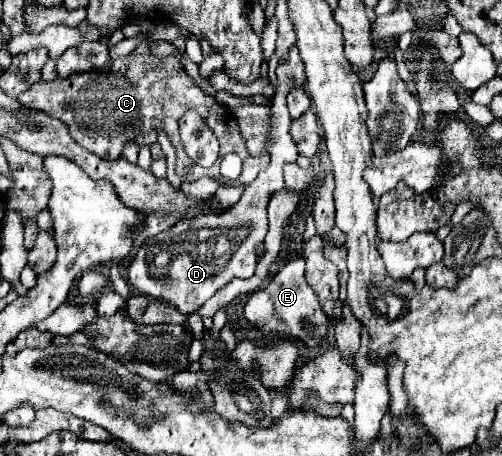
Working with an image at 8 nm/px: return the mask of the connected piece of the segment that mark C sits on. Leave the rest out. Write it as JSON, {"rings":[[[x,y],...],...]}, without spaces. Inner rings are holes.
{"rings":[[[144,40],[139,44],[124,62],[110,62],[94,72],[74,74],[64,80],[62,78],[56,78],[52,82],[40,80],[32,88],[28,88],[18,98],[18,102],[32,110],[42,110],[48,116],[56,116],[70,128],[72,138],[80,146],[88,148],[90,152],[98,154],[100,158],[112,158],[112,160],[122,154],[122,148],[126,142],[134,140],[142,130],[146,132],[146,116],[148,116],[148,120],[152,120],[152,126],[166,130],[166,134],[170,136],[170,140],[176,148],[176,154],[178,154],[176,172],[180,174],[182,180],[194,180],[194,174],[198,178],[198,172],[194,170],[196,166],[192,166],[190,158],[186,156],[182,142],[180,142],[180,132],[178,132],[178,122],[188,108],[194,109],[202,119],[203,115],[212,110],[212,115],[206,118],[206,123],[220,140],[220,156],[234,152],[242,160],[246,160],[246,164],[244,164],[246,176],[240,176],[236,180],[236,184],[250,184],[256,178],[256,172],[260,168],[266,168],[266,164],[270,160],[268,156],[258,156],[258,158],[250,156],[234,114],[228,108],[216,104],[216,100],[212,96],[208,96],[194,82],[194,78],[184,70],[184,66],[176,58],[152,56],[150,40]],[[70,90],[72,90],[72,98],[66,100]]]}

